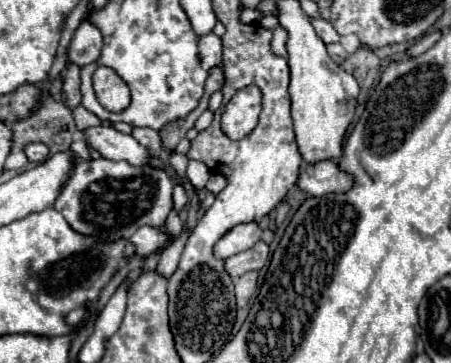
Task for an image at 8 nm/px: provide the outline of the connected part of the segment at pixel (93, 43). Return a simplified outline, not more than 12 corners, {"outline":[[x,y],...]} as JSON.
{"outline":[[82,21],[66,61],[84,67],[100,57],[100,31]]}

